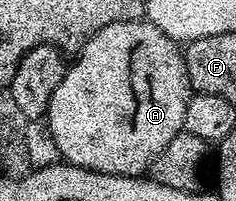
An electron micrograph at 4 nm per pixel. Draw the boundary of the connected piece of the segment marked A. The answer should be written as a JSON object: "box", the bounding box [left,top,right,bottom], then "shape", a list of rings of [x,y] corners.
{"box":[46,18,194,177],"shape":[[[147,18],[131,20],[130,22],[114,22],[114,26],[102,26],[102,30],[98,30],[98,34],[91,36],[73,60],[76,61],[73,64],[71,61],[67,65],[62,82],[58,82],[58,90],[54,90],[54,94],[50,98],[46,117],[50,134],[54,138],[54,142],[58,142],[61,157],[76,168],[88,168],[91,172],[114,174],[115,176],[143,177],[151,169],[152,163],[158,158],[158,154],[162,154],[162,150],[166,150],[166,146],[170,146],[170,138],[174,138],[179,132],[184,131],[186,106],[188,99],[194,93],[186,74],[186,62],[181,45],[170,39],[162,30],[158,30],[158,26],[154,26]]]}

